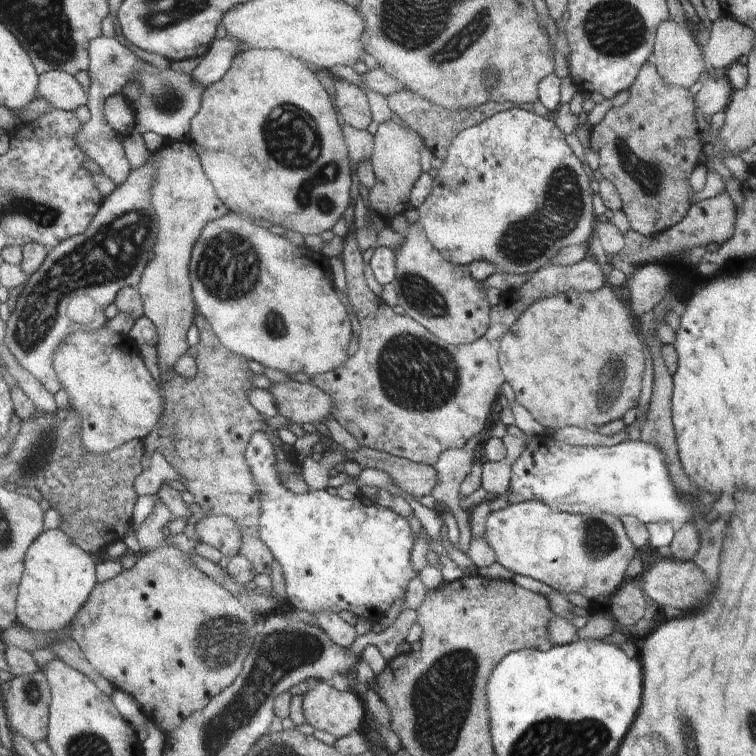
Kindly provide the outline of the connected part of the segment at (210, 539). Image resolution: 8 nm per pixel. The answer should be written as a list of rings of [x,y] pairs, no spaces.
[[[212,515],[196,524],[199,540],[215,547],[224,556],[233,558],[240,554],[243,531],[239,523],[227,515]]]

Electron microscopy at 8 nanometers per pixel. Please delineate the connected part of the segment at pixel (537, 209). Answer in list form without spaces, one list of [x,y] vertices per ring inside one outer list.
[[[511,108],[499,111],[488,118],[483,124],[464,130],[453,140],[447,158],[441,168],[434,172],[434,187],[427,200],[418,208],[419,223],[426,230],[427,238],[434,247],[451,263],[469,266],[475,261],[487,261],[507,274],[531,275],[541,267],[554,262],[555,255],[561,248],[583,244],[589,238],[591,229],[596,223],[591,197],[593,192],[587,174],[583,171],[581,159],[576,157],[564,139],[564,134],[548,117],[539,116],[523,109]]]

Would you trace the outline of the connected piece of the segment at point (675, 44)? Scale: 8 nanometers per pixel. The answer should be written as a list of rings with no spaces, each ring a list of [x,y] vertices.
[[[672,20],[660,22],[656,28],[649,59],[667,85],[687,89],[698,79],[702,79],[704,58],[700,46],[693,37],[693,31],[691,26],[680,26]]]

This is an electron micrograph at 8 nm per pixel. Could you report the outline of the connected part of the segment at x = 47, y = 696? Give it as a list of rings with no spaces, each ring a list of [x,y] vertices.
[[[43,671],[32,675],[14,677],[7,694],[3,695],[3,704],[11,731],[26,736],[29,740],[46,740],[50,724],[50,706],[52,688]]]

